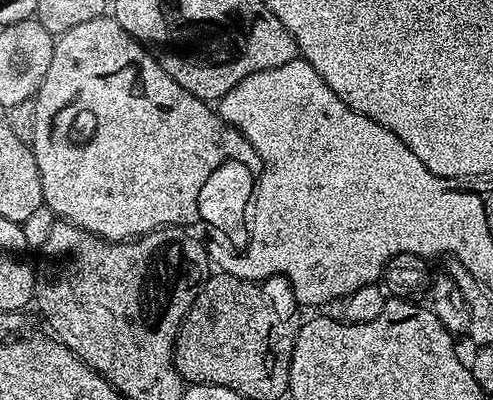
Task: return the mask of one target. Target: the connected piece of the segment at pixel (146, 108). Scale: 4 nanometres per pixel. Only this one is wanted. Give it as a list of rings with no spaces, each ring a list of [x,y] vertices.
[[[101,17],[94,21],[86,21],[83,25],[70,29],[65,35],[56,39],[50,69],[46,69],[46,77],[42,81],[40,90],[34,96],[34,111],[52,113],[48,127],[33,126],[30,131],[32,134],[30,146],[38,161],[38,169],[42,177],[44,206],[49,207],[61,220],[77,223],[87,231],[93,231],[96,235],[113,241],[128,241],[133,237],[146,235],[158,227],[191,228],[191,223],[200,219],[199,191],[202,185],[206,184],[206,179],[211,173],[218,169],[220,163],[225,160],[236,160],[245,163],[253,173],[259,172],[262,167],[258,153],[252,148],[250,141],[246,141],[246,137],[239,131],[227,125],[222,126],[217,112],[213,108],[211,111],[208,107],[211,106],[205,100],[194,97],[194,93],[182,89],[182,85],[178,85],[178,81],[174,81],[174,77],[170,77],[170,73],[162,69],[156,56],[133,35],[126,33],[126,29],[114,17]]]

